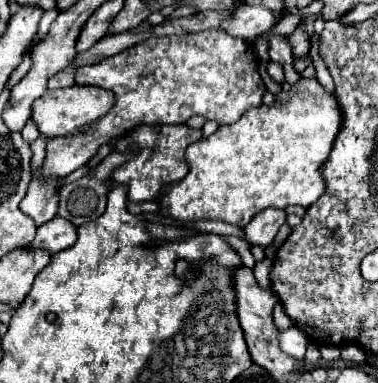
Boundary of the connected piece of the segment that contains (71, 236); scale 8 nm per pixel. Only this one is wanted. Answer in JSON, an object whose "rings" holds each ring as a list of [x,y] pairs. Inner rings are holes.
{"rings":[[[55,216],[53,220],[49,220],[47,224],[41,224],[37,228],[37,236],[31,242],[33,248],[45,248],[53,254],[67,250],[75,244],[77,240],[77,228],[69,222],[63,220],[61,216]]]}

